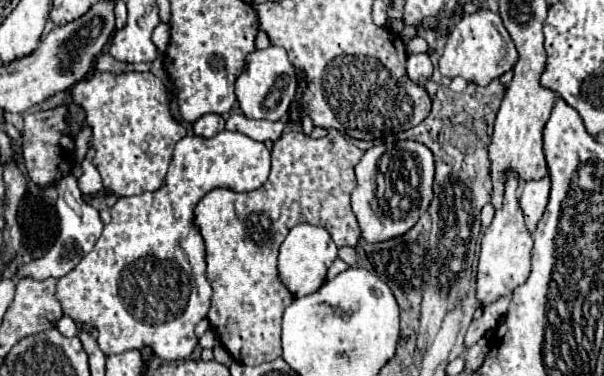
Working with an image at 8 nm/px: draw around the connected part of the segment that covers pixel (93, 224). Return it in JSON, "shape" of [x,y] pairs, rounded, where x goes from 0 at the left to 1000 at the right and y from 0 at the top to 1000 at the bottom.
{"shape":[[[121,463],[108,468],[104,479],[98,479],[93,489],[96,511],[96,527],[91,543],[94,569],[98,569],[98,585],[101,585],[101,617],[94,628],[94,644],[91,654],[65,691],[55,691],[48,702],[41,702],[31,723],[28,723],[28,739],[38,739],[38,734],[55,734],[61,745],[75,745],[81,734],[88,739],[101,739],[108,734],[118,713],[127,707],[127,697],[157,654],[157,644],[164,638],[167,617],[171,617],[171,590],[164,580],[164,559],[157,559],[154,548],[141,543],[134,532],[134,511],[127,487],[127,473]]]}

